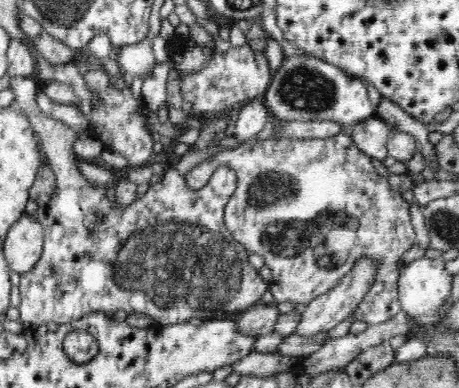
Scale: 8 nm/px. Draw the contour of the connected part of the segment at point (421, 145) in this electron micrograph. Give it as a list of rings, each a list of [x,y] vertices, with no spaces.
[[[383,96],[379,108],[376,109],[376,117],[388,123],[394,130],[413,135],[416,140],[416,151],[425,157],[427,168],[431,168],[434,173],[441,170],[435,145],[429,143],[429,132],[425,129],[425,123],[413,118],[403,110],[403,107]]]

